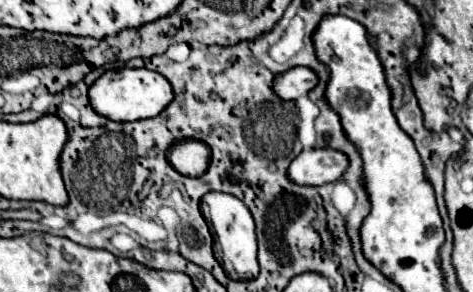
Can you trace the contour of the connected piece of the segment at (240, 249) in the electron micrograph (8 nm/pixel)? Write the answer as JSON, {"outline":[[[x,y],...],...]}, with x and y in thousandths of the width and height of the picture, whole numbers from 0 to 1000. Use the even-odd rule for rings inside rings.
{"outline":[[[442,658],[429,671],[429,685],[446,712],[446,767],[455,815],[471,856],[471,870],[497,904],[501,932],[518,938],[531,932],[535,945],[548,938],[548,897],[543,897],[543,808],[539,808],[539,760],[526,726],[526,712],[497,671],[471,664],[471,658]]]}

